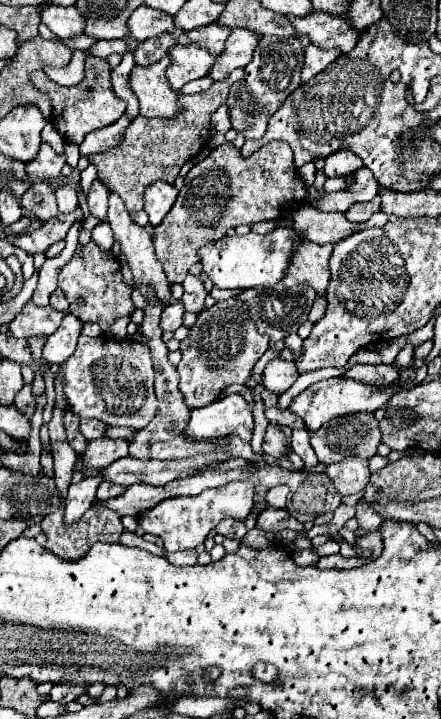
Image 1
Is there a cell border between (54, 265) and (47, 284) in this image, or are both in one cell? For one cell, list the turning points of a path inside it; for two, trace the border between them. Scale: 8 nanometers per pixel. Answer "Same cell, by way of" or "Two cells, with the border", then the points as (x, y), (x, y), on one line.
Same cell, by way of (50, 273)

